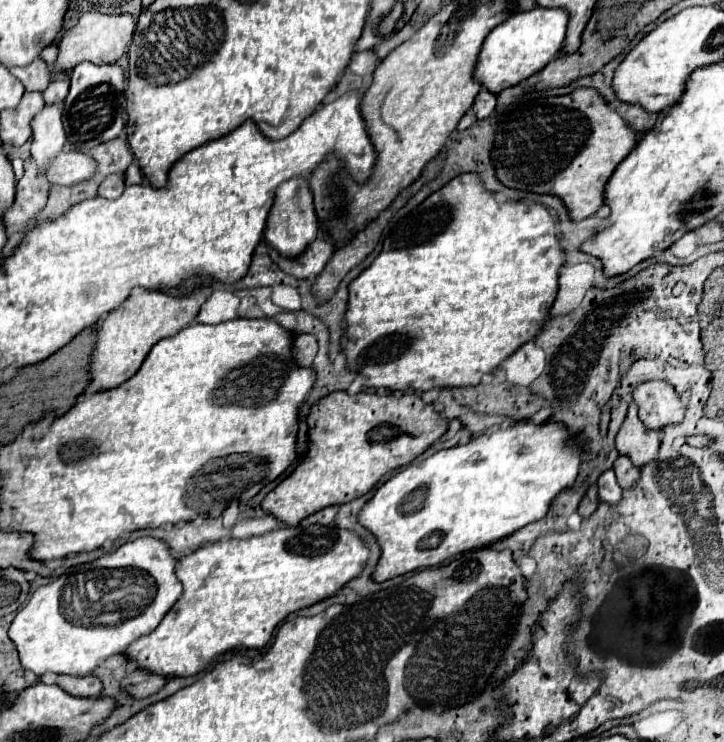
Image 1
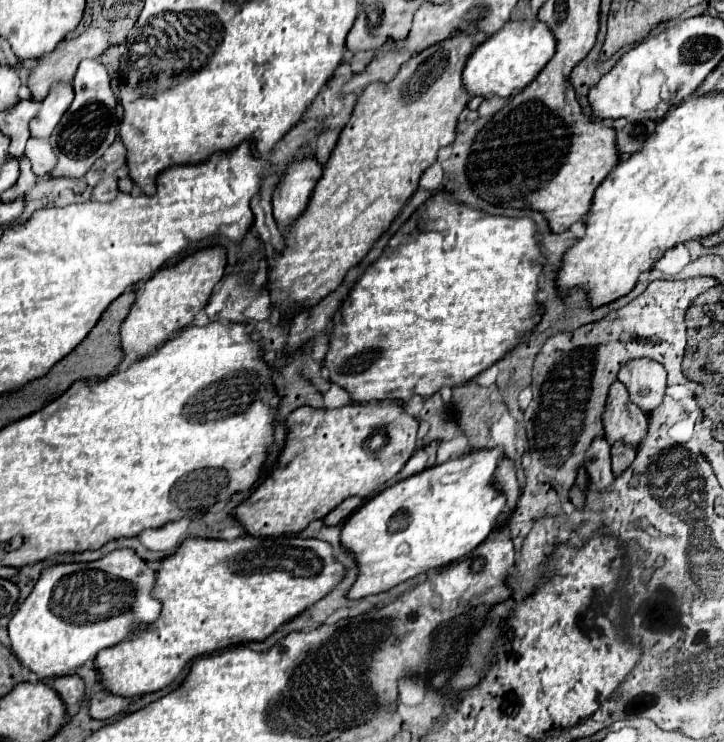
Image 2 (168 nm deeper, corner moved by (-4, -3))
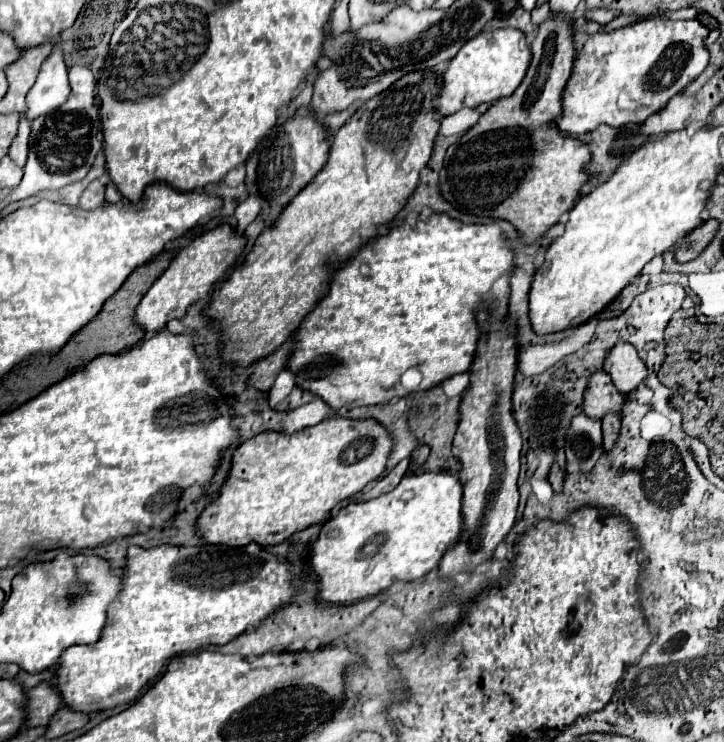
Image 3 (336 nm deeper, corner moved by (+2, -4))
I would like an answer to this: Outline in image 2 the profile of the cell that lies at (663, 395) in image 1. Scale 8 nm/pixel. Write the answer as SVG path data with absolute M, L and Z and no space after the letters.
M640 357L628 361L618 371L618 379L626 385L630 399L644 411L658 407L666 393L666 371L660 363Z

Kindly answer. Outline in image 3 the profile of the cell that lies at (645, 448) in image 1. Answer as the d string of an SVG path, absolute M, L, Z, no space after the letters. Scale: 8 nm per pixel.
M600 370L600 372L592 374L592 382L588 384L584 412L586 412L586 416L590 416L594 420L602 420L610 412L620 414L624 400L626 400L626 396L622 396L616 390L616 386L612 384L610 376L604 370Z

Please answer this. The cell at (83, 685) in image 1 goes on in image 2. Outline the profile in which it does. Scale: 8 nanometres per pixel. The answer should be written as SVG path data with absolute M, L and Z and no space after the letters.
M66 675L66 677L56 677L52 689L60 695L60 699L66 705L66 717L72 719L78 709L84 705L84 681L78 675Z

